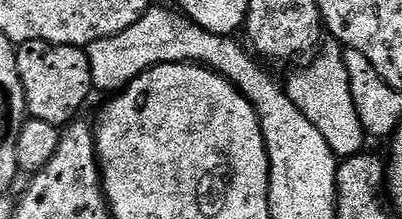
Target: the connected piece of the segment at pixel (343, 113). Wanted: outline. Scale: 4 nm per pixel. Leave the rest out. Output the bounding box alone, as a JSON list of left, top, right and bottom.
[284,43,368,158]

